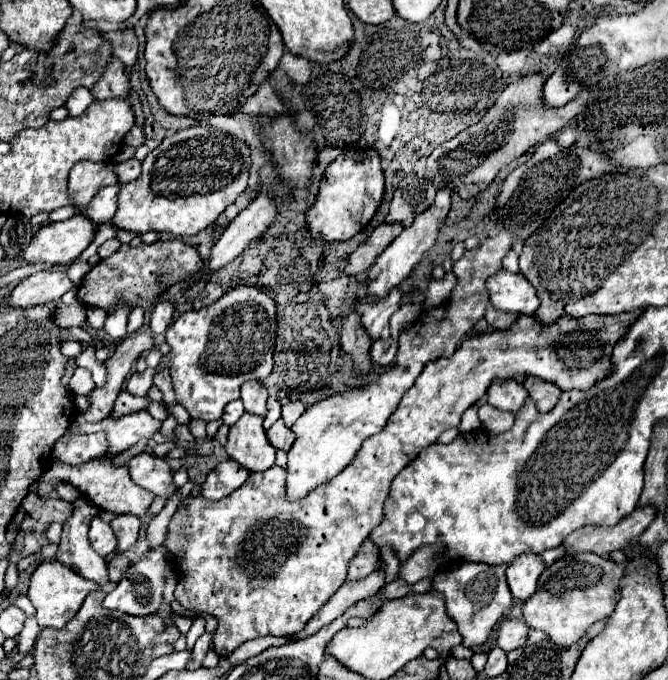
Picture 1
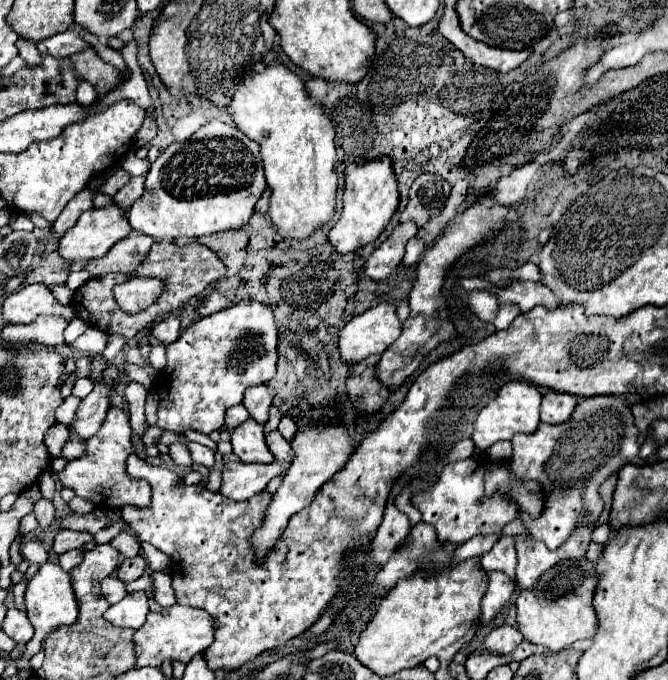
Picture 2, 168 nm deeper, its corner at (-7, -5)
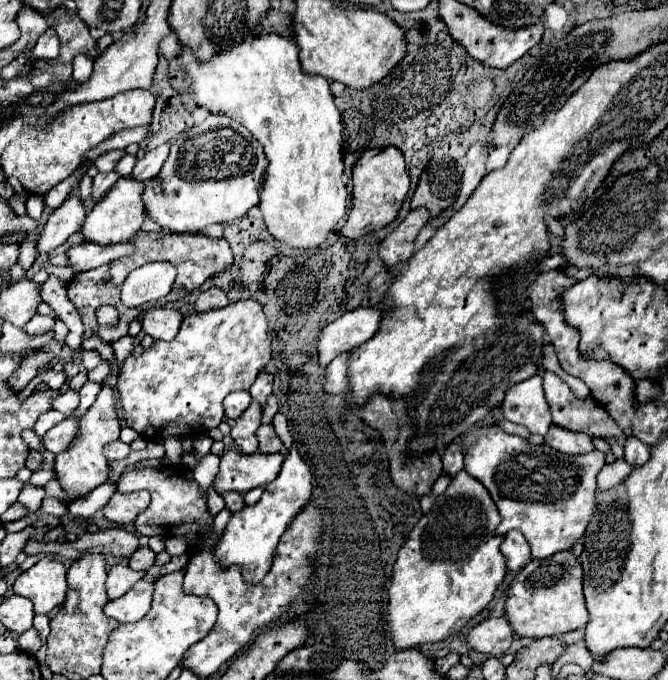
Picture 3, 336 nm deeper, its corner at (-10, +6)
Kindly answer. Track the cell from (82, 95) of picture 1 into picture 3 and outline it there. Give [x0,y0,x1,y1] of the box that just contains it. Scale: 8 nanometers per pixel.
[73,56,93,84]

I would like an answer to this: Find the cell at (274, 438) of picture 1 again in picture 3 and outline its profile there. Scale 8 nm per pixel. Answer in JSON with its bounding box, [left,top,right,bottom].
[257,424,283,452]

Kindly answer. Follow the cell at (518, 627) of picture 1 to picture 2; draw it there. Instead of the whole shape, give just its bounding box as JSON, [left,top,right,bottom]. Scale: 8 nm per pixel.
[482,625,524,655]

